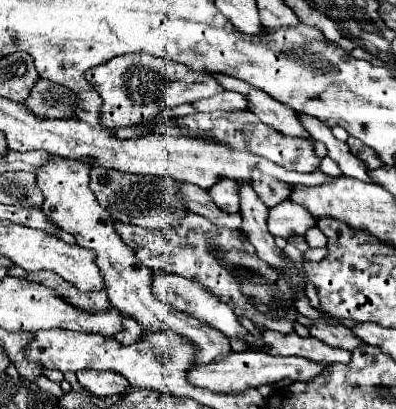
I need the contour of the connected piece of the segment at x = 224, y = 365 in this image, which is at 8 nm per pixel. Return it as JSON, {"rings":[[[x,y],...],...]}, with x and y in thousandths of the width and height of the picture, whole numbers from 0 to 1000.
{"rings":[[[614,858],[614,863],[578,863],[573,873],[548,878],[533,892],[518,897],[492,897],[472,907],[477,936],[492,936],[513,951],[528,956],[553,956],[553,961],[604,961],[624,956],[624,946],[659,946],[659,941],[689,941],[715,927],[730,932],[785,932],[795,917],[811,917],[826,902],[816,888],[785,888],[780,878],[765,873],[694,873],[669,858]]]}

